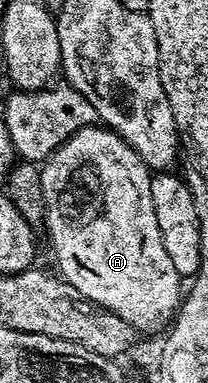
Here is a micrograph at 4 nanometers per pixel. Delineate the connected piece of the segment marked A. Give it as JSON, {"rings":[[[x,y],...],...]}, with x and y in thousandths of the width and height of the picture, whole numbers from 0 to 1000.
{"rings":[[[486,324],[413,326],[385,342],[365,342],[322,368],[308,368],[269,397],[245,399],[197,433],[202,454],[202,517],[212,520],[212,601],[240,616],[240,640],[260,648],[260,671],[279,679],[274,710],[303,734],[327,736],[394,775],[423,778],[490,807],[538,812],[596,833],[596,843],[630,849],[668,872],[740,869],[755,859],[793,862],[822,846],[846,809],[885,773],[885,734],[861,723],[846,697],[827,697],[827,676],[808,676],[808,645],[788,645],[788,624],[769,614],[769,593],[750,582],[750,540],[731,540],[731,470],[726,444],[654,405],[654,394],[606,366],[514,337]]]}

